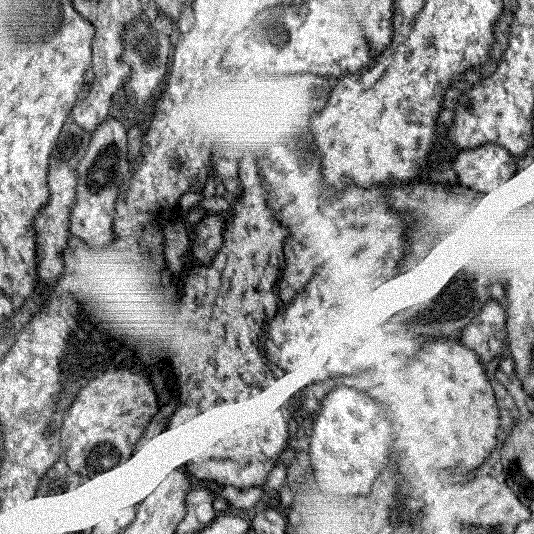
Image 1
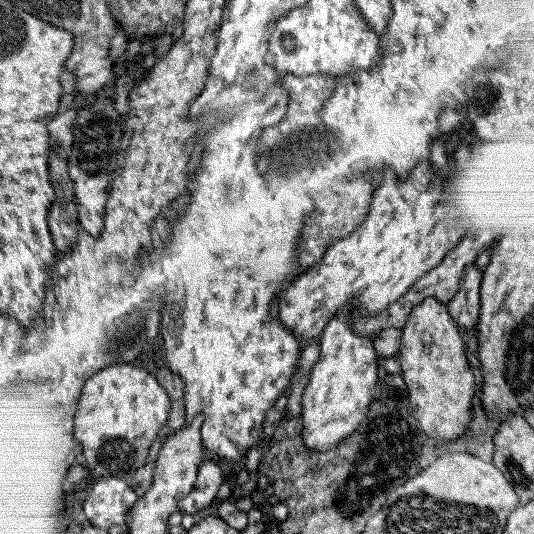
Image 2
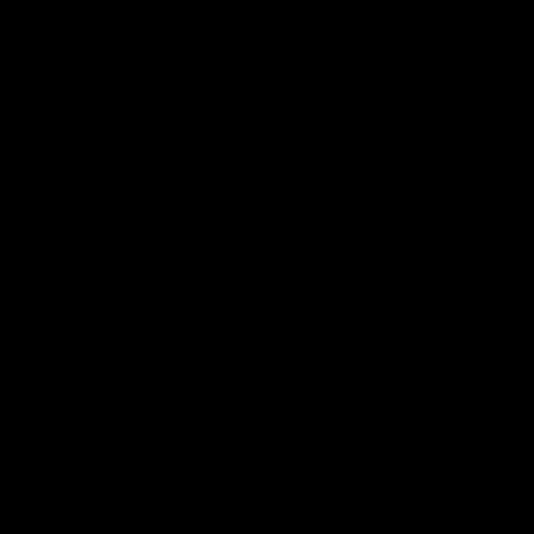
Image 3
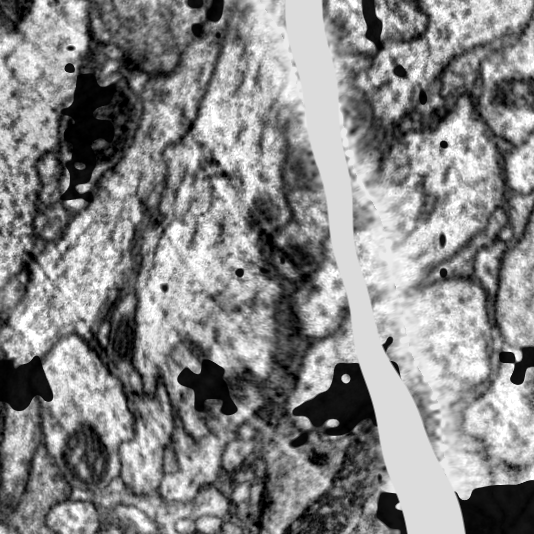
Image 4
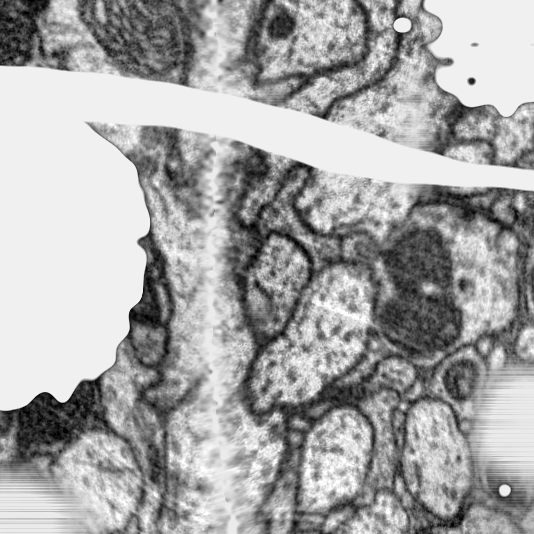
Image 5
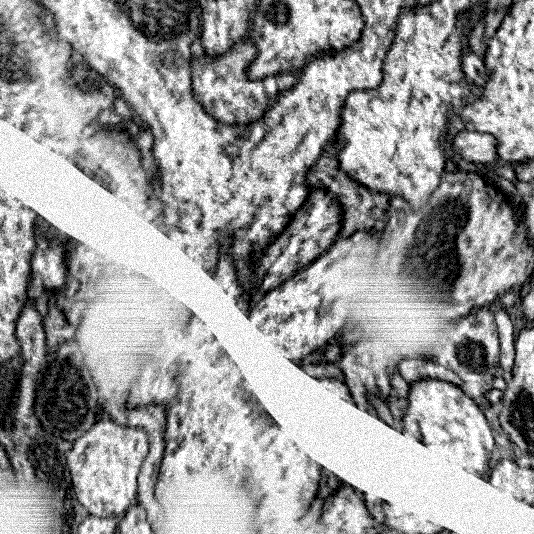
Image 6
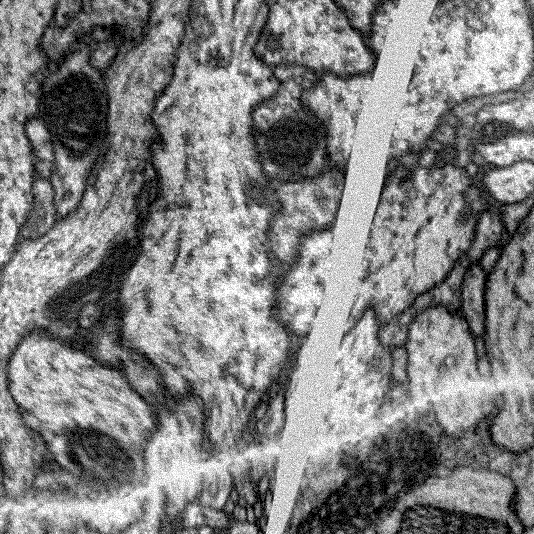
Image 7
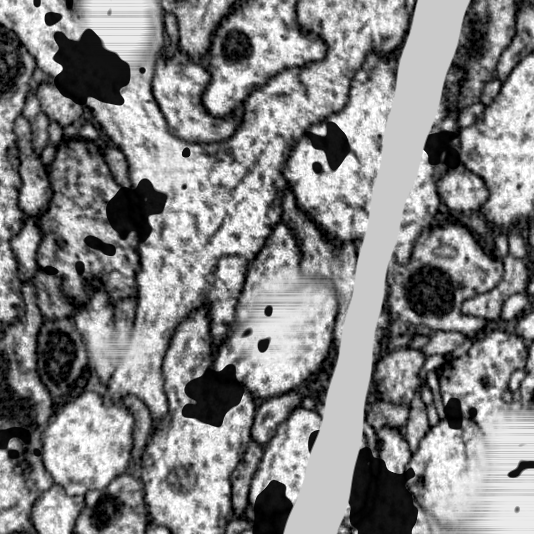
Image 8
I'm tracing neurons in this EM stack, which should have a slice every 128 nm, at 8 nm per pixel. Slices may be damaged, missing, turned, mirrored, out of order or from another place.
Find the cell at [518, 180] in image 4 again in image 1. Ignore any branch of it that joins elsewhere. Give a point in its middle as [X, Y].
[487, 170]

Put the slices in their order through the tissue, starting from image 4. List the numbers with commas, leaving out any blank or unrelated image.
4, 7, 2, 1, 5, 6, 8

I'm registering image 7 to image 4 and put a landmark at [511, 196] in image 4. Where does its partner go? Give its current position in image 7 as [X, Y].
[506, 207]

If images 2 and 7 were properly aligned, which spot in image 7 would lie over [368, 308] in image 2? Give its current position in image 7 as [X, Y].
[374, 337]

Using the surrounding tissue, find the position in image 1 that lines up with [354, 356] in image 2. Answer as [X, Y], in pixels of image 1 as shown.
[358, 400]

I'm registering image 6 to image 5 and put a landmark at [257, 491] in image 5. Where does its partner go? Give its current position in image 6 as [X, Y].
[233, 473]

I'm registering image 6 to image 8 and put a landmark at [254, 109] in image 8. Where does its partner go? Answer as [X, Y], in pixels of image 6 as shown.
[287, 84]

